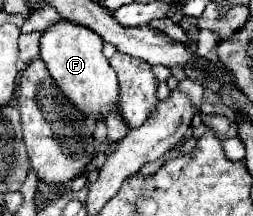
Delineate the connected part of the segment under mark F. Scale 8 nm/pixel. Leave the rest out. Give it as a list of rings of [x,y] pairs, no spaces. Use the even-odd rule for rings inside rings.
[[[58,21],[50,25],[40,37],[40,57],[46,63],[50,75],[60,85],[62,93],[86,115],[108,115],[118,111],[118,81],[108,59],[102,55],[104,41],[98,33],[72,21]]]

